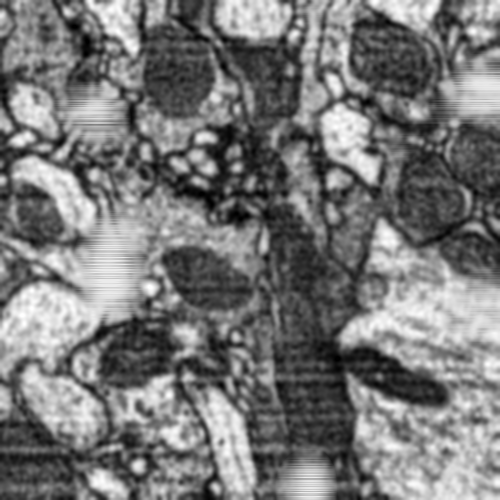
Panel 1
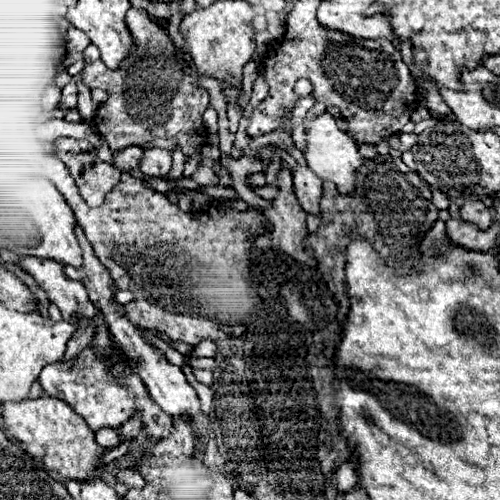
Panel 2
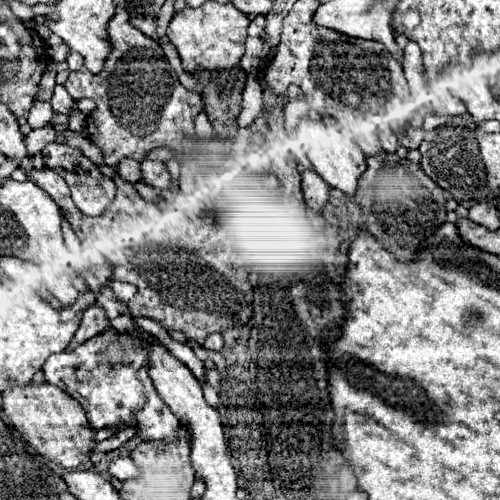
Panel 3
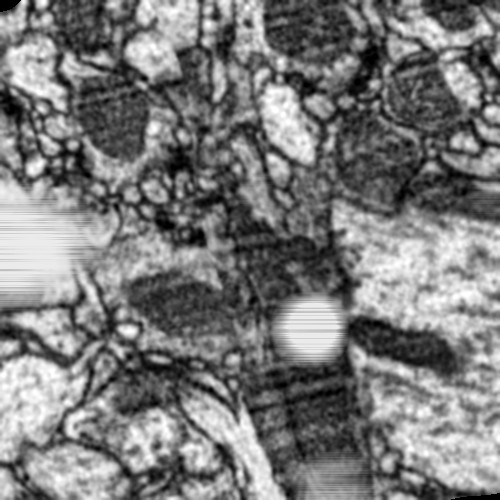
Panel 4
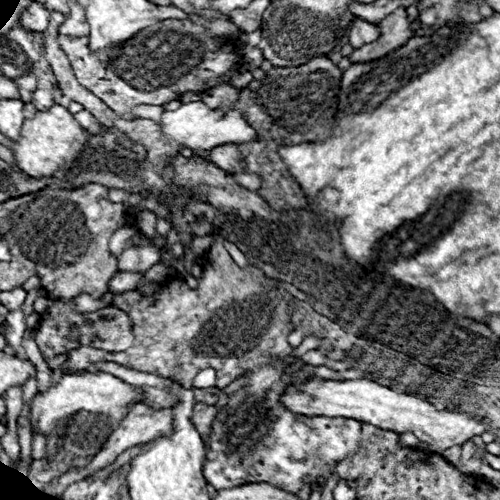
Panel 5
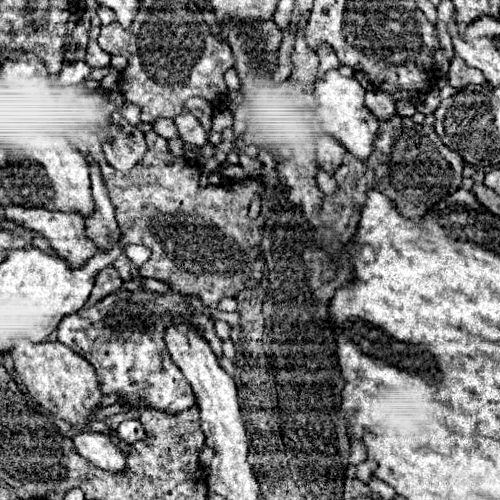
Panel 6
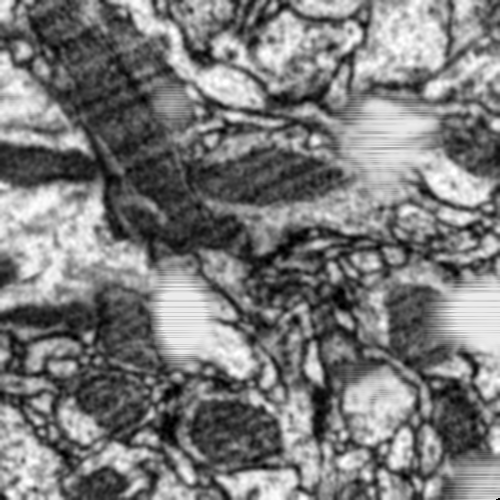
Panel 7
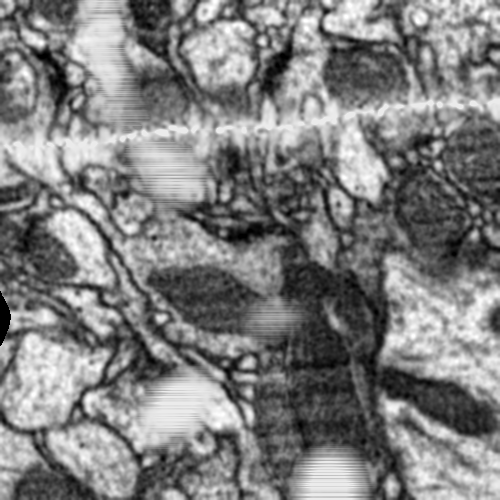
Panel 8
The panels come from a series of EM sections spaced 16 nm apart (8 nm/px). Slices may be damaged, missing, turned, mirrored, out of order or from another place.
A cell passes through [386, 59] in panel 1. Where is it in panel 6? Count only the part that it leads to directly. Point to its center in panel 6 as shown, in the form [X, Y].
[390, 40]

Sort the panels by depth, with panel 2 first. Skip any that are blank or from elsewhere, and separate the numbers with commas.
2, 8, 7, 3, 4, 6, 5, 1

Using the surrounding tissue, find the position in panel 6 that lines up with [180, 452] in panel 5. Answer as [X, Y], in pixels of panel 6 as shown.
[65, 285]

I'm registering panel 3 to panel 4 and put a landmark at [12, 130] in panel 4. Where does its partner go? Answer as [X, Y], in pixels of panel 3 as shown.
[33, 76]

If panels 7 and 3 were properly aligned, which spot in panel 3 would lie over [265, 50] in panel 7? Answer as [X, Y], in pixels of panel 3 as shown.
[129, 399]

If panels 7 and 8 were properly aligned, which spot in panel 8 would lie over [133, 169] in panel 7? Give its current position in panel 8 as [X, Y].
[338, 361]

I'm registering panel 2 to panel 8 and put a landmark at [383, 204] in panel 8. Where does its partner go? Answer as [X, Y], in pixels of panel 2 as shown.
[350, 187]

